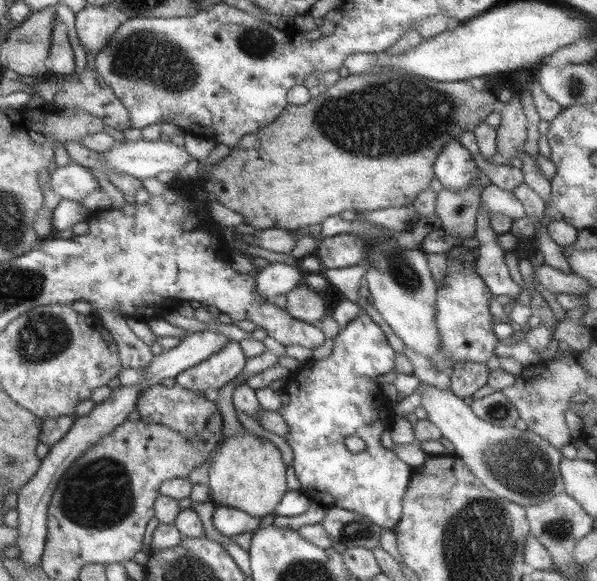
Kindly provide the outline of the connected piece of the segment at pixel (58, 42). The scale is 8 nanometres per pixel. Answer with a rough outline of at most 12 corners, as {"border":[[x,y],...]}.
{"border":[[54,22],[44,65],[60,75],[70,74],[74,58],[66,33]]}

